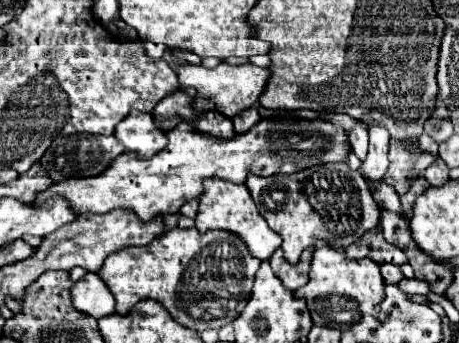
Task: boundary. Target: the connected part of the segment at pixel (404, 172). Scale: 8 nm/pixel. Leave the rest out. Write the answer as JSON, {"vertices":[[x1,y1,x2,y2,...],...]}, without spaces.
{"vertices":[[391,139,389,145,389,169,387,169,387,177,385,183,391,183,391,187,403,195,409,191,409,187,413,185,413,179,423,171,423,163,427,163,425,167,429,167,429,159,431,155,423,153,419,149,417,143,403,143,399,139]]}

